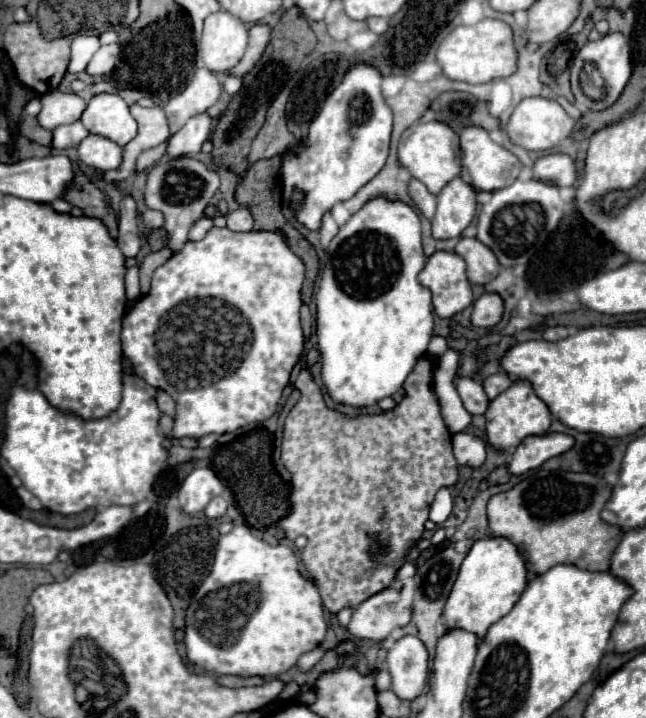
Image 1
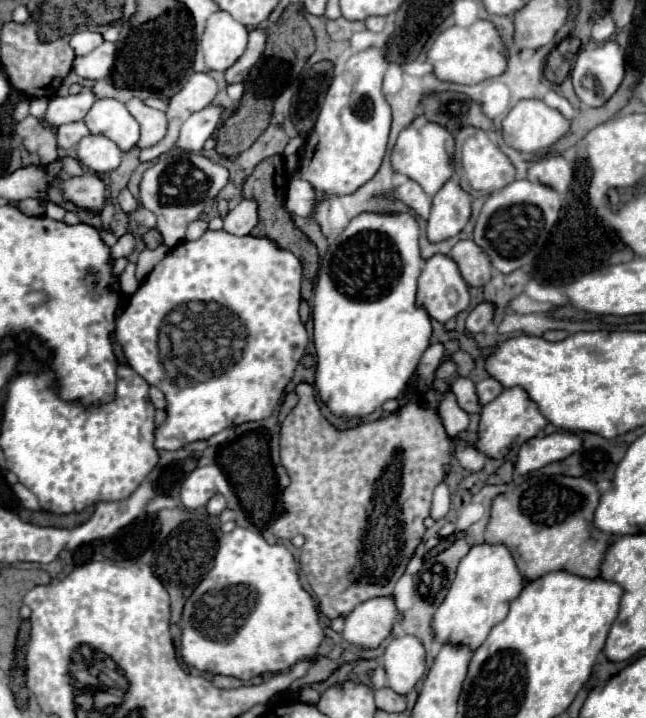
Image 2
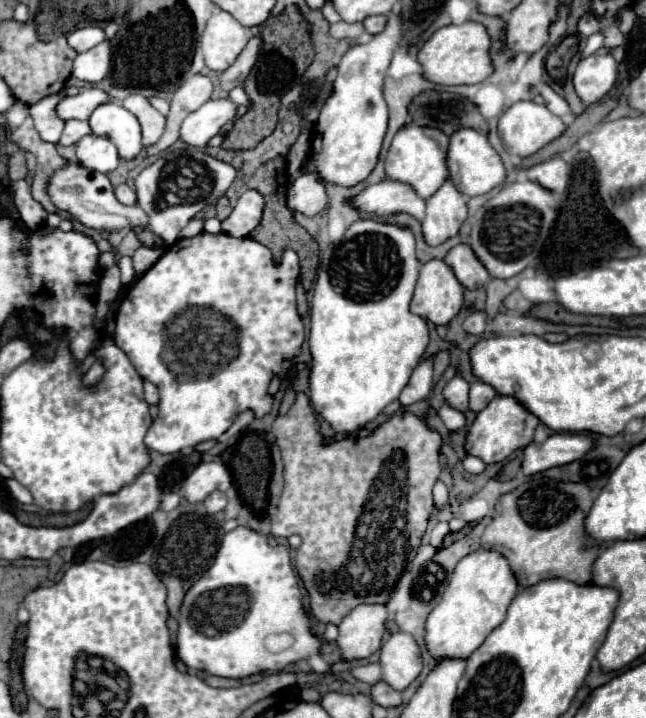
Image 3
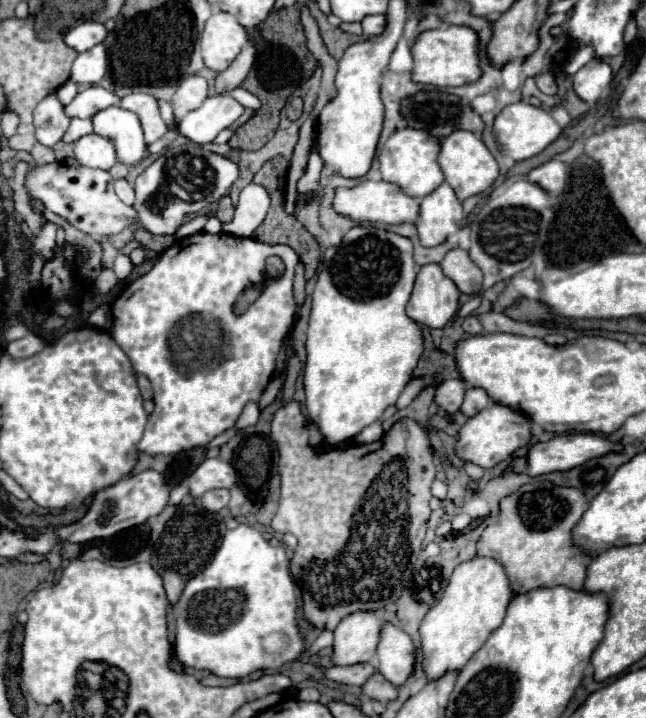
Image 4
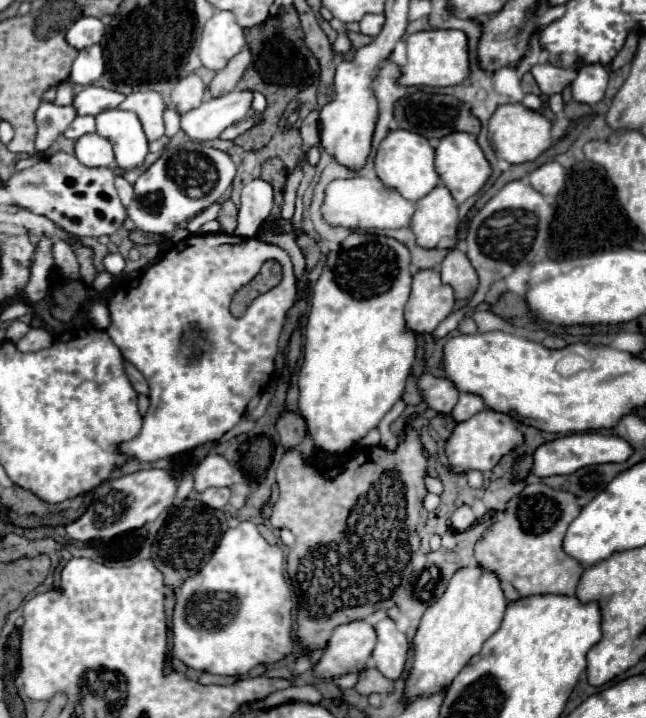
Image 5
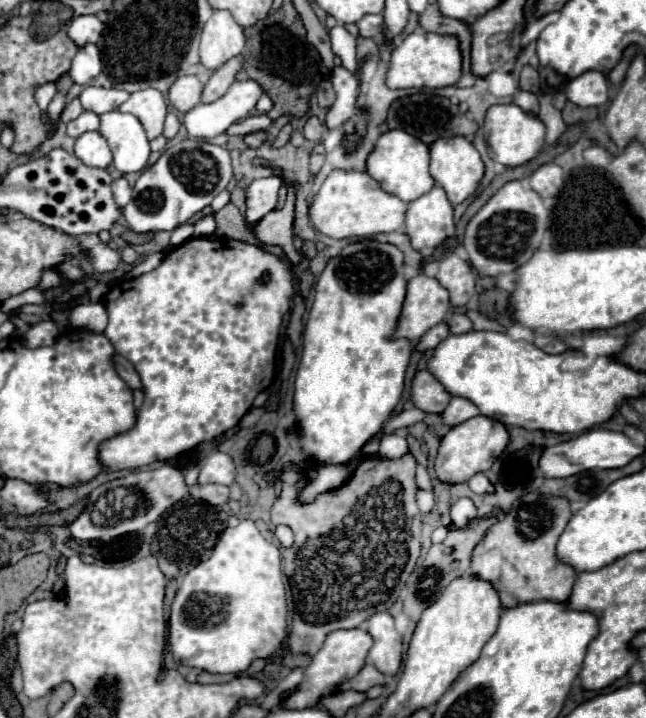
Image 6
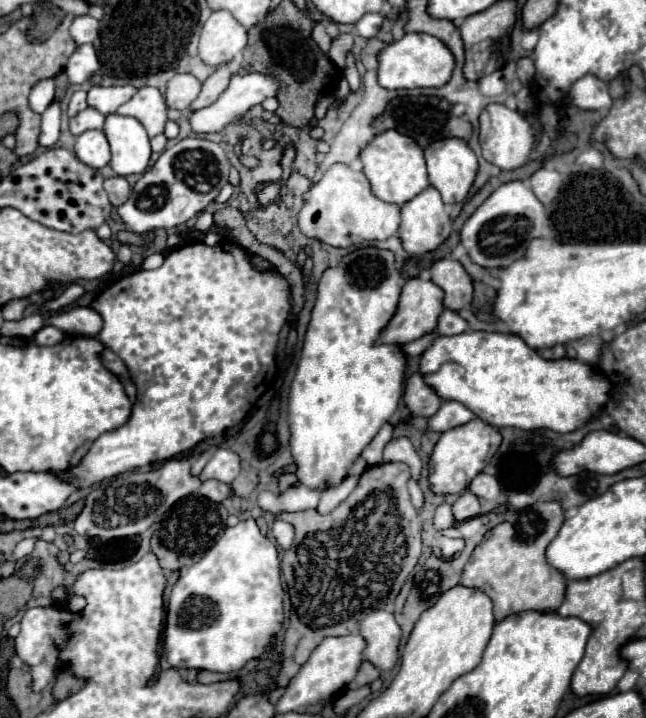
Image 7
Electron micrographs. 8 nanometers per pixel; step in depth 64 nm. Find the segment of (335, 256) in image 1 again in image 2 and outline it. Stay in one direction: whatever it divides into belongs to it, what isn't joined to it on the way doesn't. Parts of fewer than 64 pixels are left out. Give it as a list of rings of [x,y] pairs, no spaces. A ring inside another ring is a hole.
[[[410,212],[358,214],[330,244],[322,258],[314,290],[314,346],[316,346],[316,390],[336,416],[366,416],[386,400],[396,398],[414,374],[424,350],[430,344],[432,320],[416,304],[418,276],[424,258],[418,246],[418,222]]]

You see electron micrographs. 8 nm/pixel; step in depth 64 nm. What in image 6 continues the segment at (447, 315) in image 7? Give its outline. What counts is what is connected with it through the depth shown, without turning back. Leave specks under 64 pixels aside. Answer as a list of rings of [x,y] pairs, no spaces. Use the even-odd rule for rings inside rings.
[[[450,314],[450,318],[448,318],[448,322],[450,322],[450,332],[452,334],[464,334],[464,332],[470,332],[472,330],[472,322],[470,322],[470,318],[466,316],[466,314]]]

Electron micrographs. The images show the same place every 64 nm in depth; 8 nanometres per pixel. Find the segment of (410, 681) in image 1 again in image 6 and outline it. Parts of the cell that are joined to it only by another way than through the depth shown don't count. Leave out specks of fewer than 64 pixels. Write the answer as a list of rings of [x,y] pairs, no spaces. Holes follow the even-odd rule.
[[[378,612],[366,622],[366,630],[374,638],[374,646],[368,652],[370,662],[388,676],[396,676],[402,666],[402,636],[394,628],[394,618],[388,612]]]

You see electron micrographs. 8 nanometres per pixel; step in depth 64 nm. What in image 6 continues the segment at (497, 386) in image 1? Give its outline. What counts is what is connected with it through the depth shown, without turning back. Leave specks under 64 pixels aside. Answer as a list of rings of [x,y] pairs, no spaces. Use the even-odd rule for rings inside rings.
[[[456,396],[456,398],[450,400],[450,404],[448,404],[446,412],[442,414],[442,418],[444,418],[446,424],[456,426],[456,424],[466,422],[468,418],[478,416],[478,414],[480,414],[480,410],[478,410],[478,406],[476,406],[474,402],[470,402],[468,398],[460,398],[460,396]]]

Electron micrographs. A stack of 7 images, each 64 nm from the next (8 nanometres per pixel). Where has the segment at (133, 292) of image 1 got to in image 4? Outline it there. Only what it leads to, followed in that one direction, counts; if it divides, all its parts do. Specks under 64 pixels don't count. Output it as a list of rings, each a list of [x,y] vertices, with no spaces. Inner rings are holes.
[[[120,254],[118,258],[116,258],[116,262],[114,262],[114,272],[116,272],[116,276],[120,278],[120,280],[126,280],[130,274],[132,274],[132,262],[130,262],[130,256],[126,256],[126,254]]]

